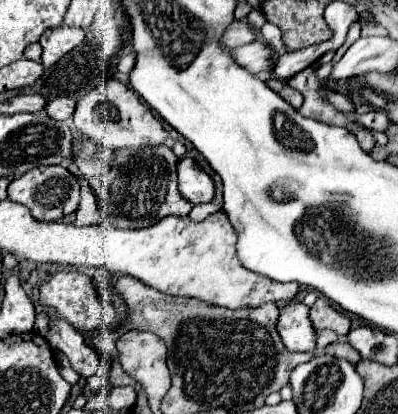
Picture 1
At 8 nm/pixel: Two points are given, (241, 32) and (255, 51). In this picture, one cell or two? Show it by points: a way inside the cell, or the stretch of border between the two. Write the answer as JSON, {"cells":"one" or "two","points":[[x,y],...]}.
{"cells":"two","points":[[230,51],[234,48],[237,48],[238,46],[249,44],[251,41],[254,41],[255,39],[259,38]]}

